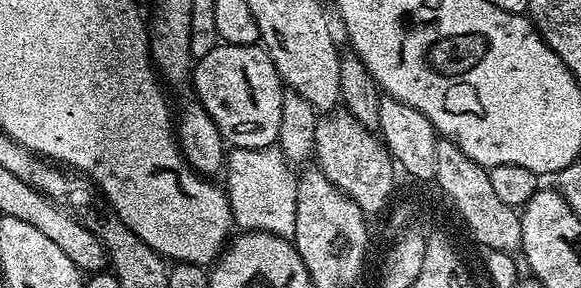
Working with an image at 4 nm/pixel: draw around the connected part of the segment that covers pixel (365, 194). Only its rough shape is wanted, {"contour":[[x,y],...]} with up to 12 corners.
{"contour":[[346,109],[316,118],[313,159],[337,189],[382,216],[397,164]]}

